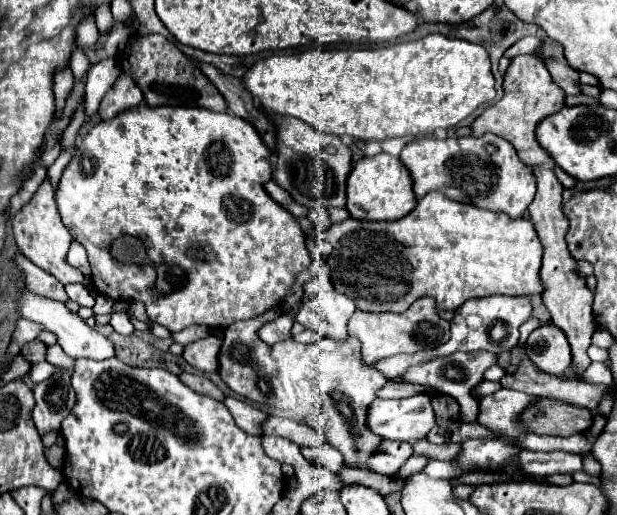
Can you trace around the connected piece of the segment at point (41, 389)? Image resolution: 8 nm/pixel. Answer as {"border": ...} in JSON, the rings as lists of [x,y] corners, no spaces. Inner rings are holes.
{"border":[[[52,345],[46,349],[46,361],[54,363],[58,371],[34,387],[36,407],[32,419],[40,435],[46,431],[58,431],[62,419],[74,407],[74,389],[70,387],[70,367],[74,365],[74,359],[68,357],[60,345]]]}

